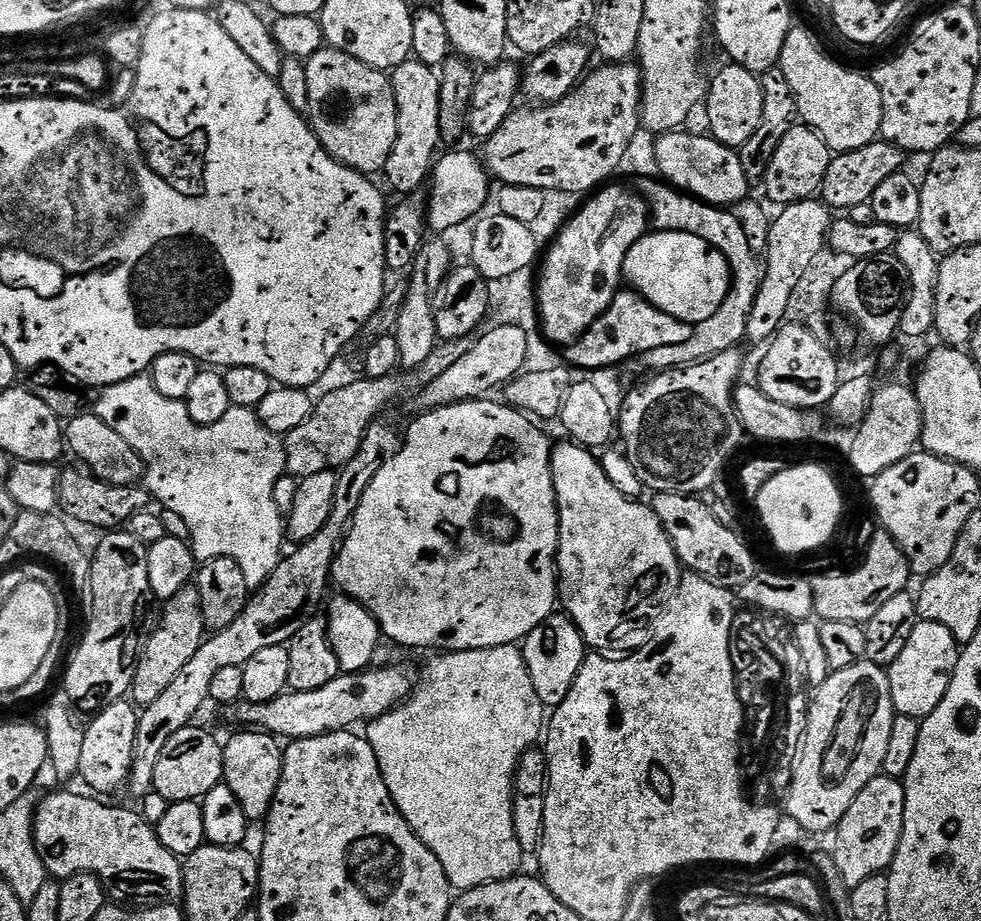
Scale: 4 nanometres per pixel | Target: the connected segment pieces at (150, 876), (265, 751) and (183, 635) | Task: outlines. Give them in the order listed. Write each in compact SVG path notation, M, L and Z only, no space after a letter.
M52 792L48 797L39 801L36 810L36 819L34 821L34 831L36 833L36 847L40 849L40 857L48 868L49 873L54 874L55 879L63 882L69 880L72 876L77 876L83 872L92 872L105 882L113 880L116 884L140 884L140 892L144 896L160 896L164 892L163 899L168 902L180 902L184 899L184 866L183 863L174 854L170 854L170 850L166 850L166 846L162 846L162 842L158 838L155 827L144 819L139 811L131 812L128 808L115 808L112 804L103 804L103 799L97 798L95 795L87 794L83 796L80 792Z
M240 730L240 733L229 744L225 743L223 745L223 750L223 783L227 784L230 790L234 790L234 798L238 798L238 802L250 822L256 822L256 820L263 821L267 817L268 811L272 809L272 804L275 802L275 794L282 778L284 753L282 751L281 741L269 733L259 730Z
M195 586L178 590L174 598L163 601L164 613L160 616L160 625L147 637L136 666L134 682L130 693L137 705L146 706L154 702L170 687L170 682L182 674L182 666L198 654L206 639L206 629L202 618L202 598Z

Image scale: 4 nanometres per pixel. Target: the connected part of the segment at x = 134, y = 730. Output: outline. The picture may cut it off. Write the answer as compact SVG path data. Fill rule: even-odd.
M127 699L115 700L95 713L91 720L92 725L84 728L79 775L84 776L85 782L93 788L89 788L93 793L116 792L127 785L128 776L132 773L134 746L138 738L140 721L137 705Z

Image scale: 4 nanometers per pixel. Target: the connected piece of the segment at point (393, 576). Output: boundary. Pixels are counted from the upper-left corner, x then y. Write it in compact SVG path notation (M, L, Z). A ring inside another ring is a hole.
M481 398L478 400L464 400L461 404L448 404L444 408L434 408L425 411L425 416L418 417L409 426L408 436L406 432L398 454L386 461L382 466L382 470L378 470L378 474L374 474L374 482L370 482L370 486L366 486L366 490L362 494L362 502L358 502L358 510L354 514L351 524L348 526L344 543L340 545L340 550L336 554L336 561L332 564L331 579L334 581L335 587L336 584L340 587L337 589L343 595L351 596L353 600L357 600L360 605L368 609L369 614L379 622L381 633L387 639L389 636L394 643L401 644L404 648L436 648L432 650L465 652L471 648L497 648L503 644L519 645L524 637L531 634L547 616L553 615L557 611L558 569L556 566L556 554L560 551L560 511L556 505L556 480L552 477L552 449L554 444L553 441L548 441L538 429L532 428L531 422L533 423L533 421L523 411L517 410L515 407L513 408L507 408L504 404L495 404L492 398ZM512 432L528 432L528 436L522 437L521 440L516 440L516 436Z

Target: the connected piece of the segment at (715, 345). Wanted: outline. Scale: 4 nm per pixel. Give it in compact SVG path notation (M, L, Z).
M760 264L754 268L736 268L736 272L732 275L732 285L728 287L726 298L722 302L722 306L718 306L714 318L706 318L706 322L695 325L691 337L686 342L642 353L638 357L638 363L644 368L652 368L651 370L682 368L696 364L699 360L708 360L711 356L717 356L731 348L739 349L740 343L745 343L748 334L750 310L754 310L756 305L761 279L762 268Z

